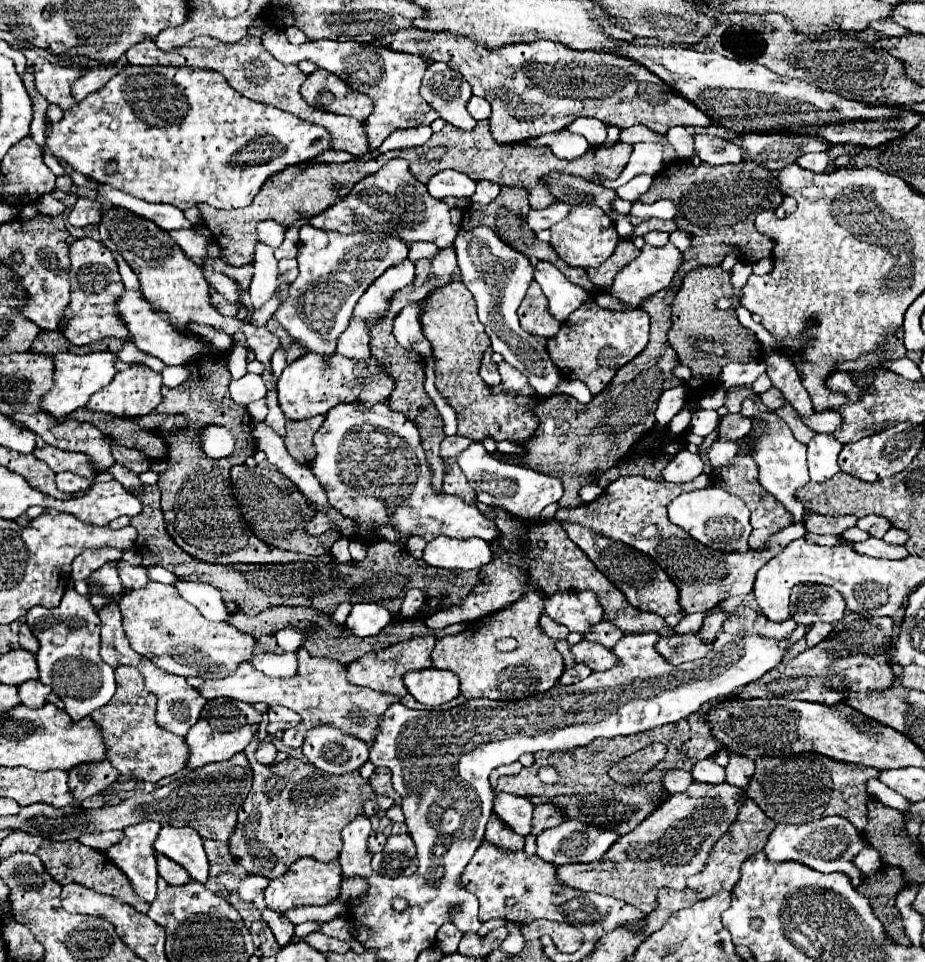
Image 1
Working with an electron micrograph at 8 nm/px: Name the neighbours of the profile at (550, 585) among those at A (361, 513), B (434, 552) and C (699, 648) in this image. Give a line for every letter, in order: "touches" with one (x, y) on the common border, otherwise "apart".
A: touches (494, 524)
B: touches (490, 559)
C: touches (667, 636)

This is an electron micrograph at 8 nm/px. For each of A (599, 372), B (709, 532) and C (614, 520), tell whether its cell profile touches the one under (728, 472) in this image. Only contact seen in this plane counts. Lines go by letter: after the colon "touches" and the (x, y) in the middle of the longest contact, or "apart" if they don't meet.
A: apart
B: touches (744, 504)
C: touches (770, 536)

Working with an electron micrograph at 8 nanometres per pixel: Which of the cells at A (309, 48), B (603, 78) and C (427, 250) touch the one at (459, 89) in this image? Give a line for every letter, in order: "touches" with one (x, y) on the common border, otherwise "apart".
A: touches (422, 97)
B: touches (456, 70)
C: apart

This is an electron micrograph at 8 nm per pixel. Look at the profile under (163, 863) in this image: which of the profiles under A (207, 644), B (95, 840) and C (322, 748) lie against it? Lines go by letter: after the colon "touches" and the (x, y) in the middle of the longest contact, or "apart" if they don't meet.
A: apart
B: apart
C: apart

